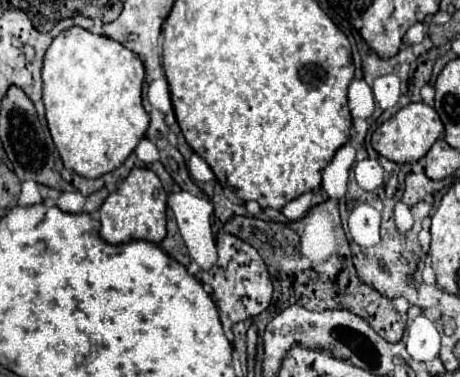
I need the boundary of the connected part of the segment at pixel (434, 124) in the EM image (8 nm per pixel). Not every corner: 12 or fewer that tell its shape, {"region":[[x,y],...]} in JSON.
{"region":[[410,103],[372,133],[394,163],[416,163],[444,133],[438,113]]}

